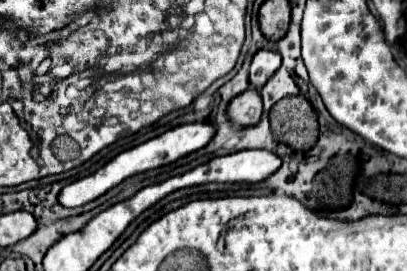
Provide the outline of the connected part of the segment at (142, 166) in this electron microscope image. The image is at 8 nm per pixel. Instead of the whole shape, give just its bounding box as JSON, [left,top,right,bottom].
[58,124,214,208]

